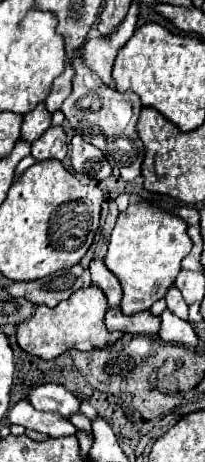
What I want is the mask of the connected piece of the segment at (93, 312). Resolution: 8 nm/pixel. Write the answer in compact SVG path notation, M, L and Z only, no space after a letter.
M90 286L90 288L80 288L70 296L66 302L60 302L56 308L48 306L36 306L34 316L28 322L18 324L18 344L22 350L40 356L42 360L52 360L60 356L66 350L94 350L94 348L104 348L112 346L122 334L120 332L108 332L104 326L104 314L108 310L106 296L102 290Z

